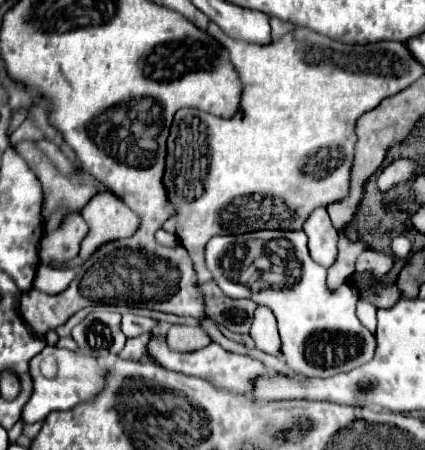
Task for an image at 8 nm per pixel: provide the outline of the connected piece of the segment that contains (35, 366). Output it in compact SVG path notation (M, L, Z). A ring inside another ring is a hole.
M46 347L40 355L36 355L30 363L30 375L34 379L34 393L22 413L22 419L26 423L42 421L52 411L58 411L58 409L68 411L76 403L86 403L90 399L96 399L96 395L102 393L102 389L106 385L106 371L104 371L104 365L98 363L98 359L68 351L68 349L58 349L58 347ZM50 355L56 357L56 375L54 377L48 377L42 373L42 361L48 361Z

